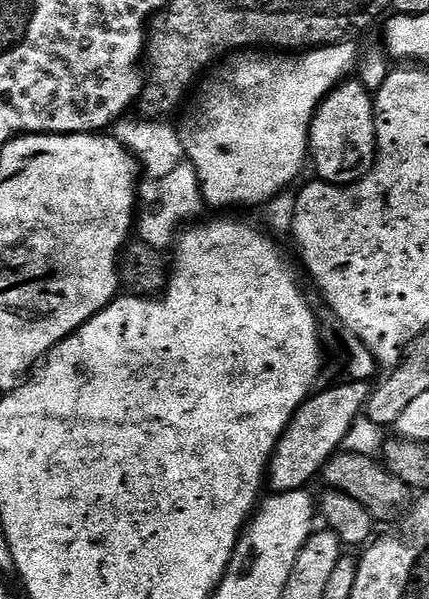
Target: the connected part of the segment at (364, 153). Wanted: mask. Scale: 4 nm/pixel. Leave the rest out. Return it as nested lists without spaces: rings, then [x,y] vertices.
[[[348,79],[336,86],[324,102],[316,108],[312,125],[308,129],[308,148],[310,150],[310,165],[316,168],[315,176],[329,185],[341,187],[352,185],[367,175],[376,163],[376,110],[374,97],[360,85],[359,80]]]

